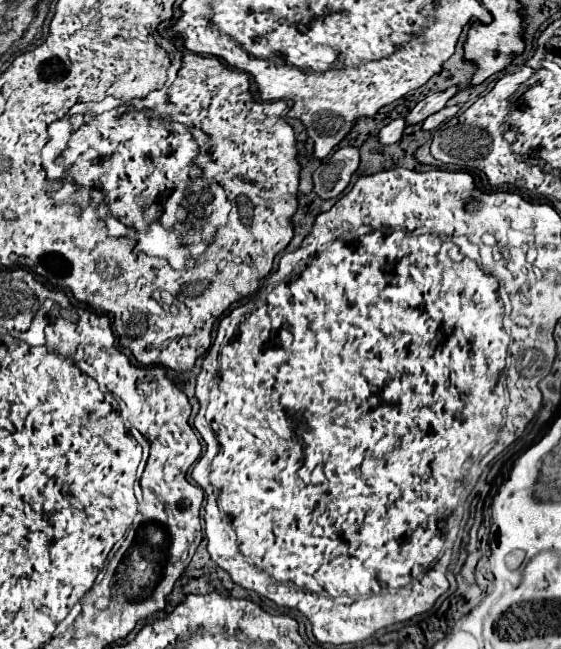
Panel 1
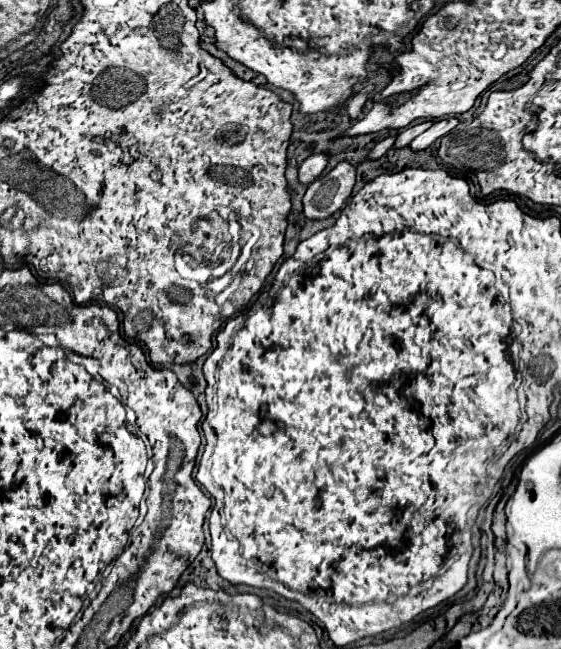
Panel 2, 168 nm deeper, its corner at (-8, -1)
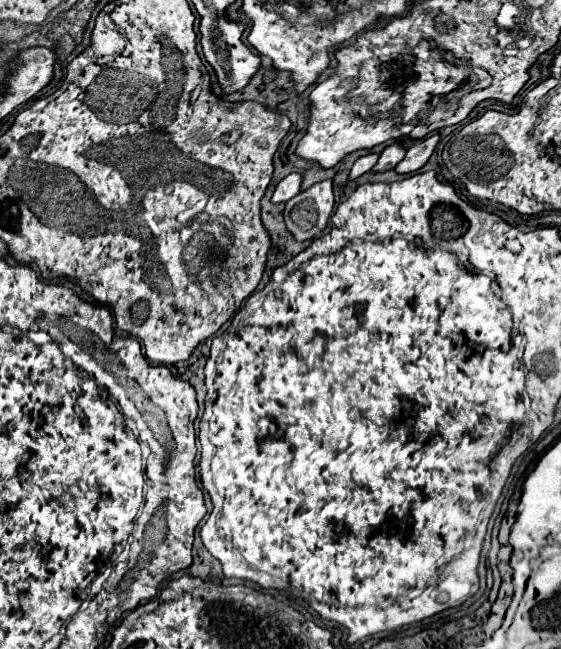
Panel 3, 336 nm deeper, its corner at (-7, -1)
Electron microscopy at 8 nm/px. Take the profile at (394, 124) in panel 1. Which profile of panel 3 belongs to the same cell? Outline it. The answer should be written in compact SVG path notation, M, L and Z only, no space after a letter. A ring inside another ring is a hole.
M369 152L369 154L361 156L361 158L357 158L357 162L355 162L353 168L351 168L351 178L349 178L349 180L355 180L355 178L359 178L361 174L369 172L369 170L377 164L377 158L379 158L379 154L375 154L375 152Z

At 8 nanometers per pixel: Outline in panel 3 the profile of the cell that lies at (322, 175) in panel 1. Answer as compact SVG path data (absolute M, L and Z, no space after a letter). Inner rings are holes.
M333 180L313 184L285 204L283 216L287 230L301 242L315 238L327 226L333 206Z

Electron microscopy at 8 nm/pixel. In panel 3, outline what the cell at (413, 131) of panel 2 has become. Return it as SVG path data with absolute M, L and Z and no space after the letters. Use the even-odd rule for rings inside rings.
M393 142L391 146L387 146L381 156L379 156L379 162L375 164L373 172L379 172L379 170L389 170L389 168L395 168L397 162L401 162L401 158L405 156L405 146L403 142Z

